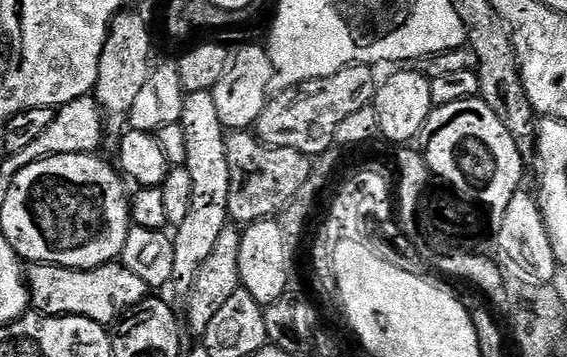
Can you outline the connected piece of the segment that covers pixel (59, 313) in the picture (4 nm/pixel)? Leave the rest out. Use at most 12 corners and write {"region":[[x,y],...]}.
{"region":[[33,263],[29,300],[50,317],[112,326],[151,293],[120,263]]}

